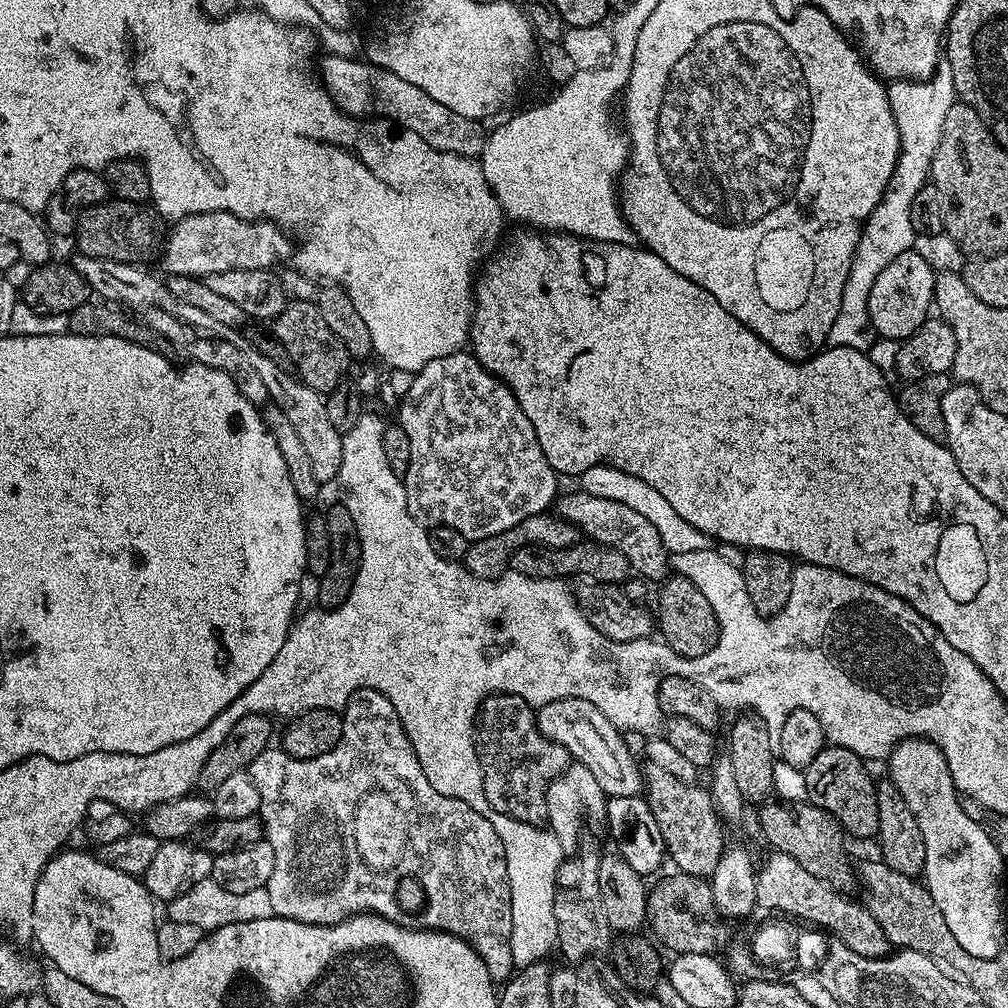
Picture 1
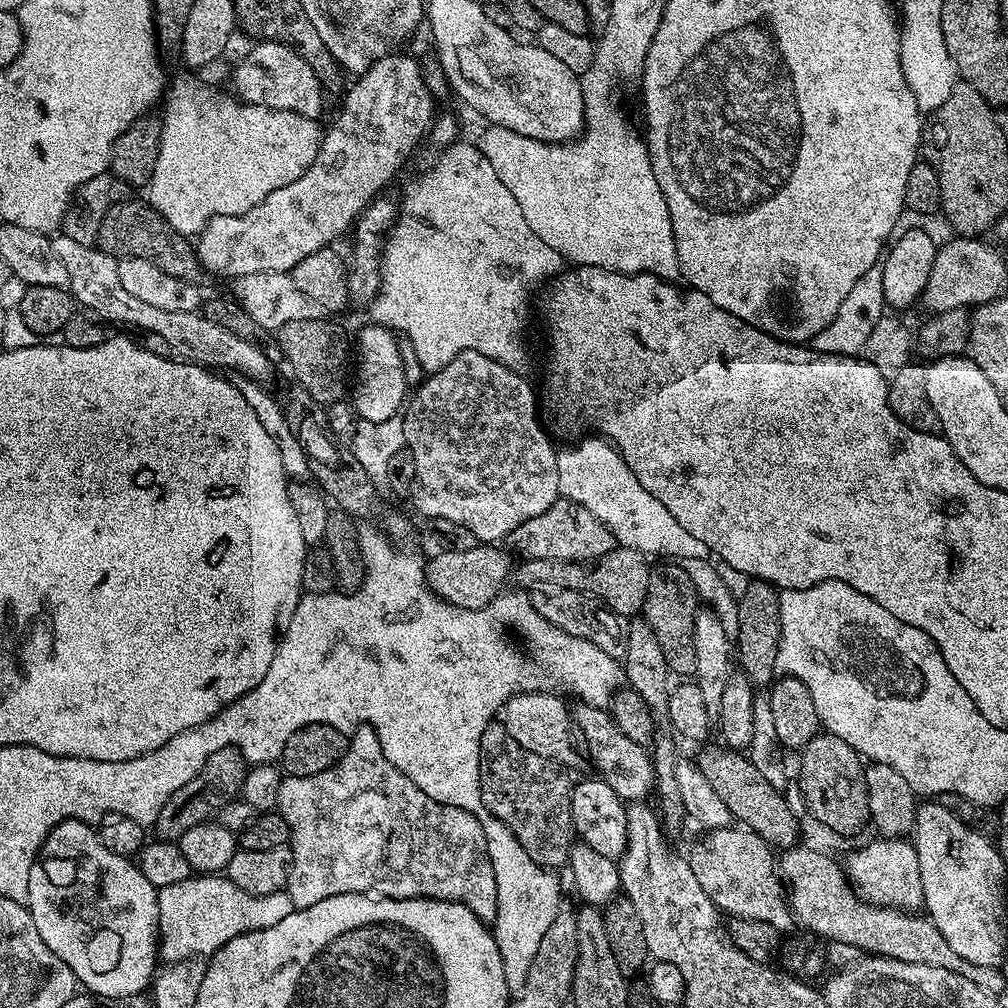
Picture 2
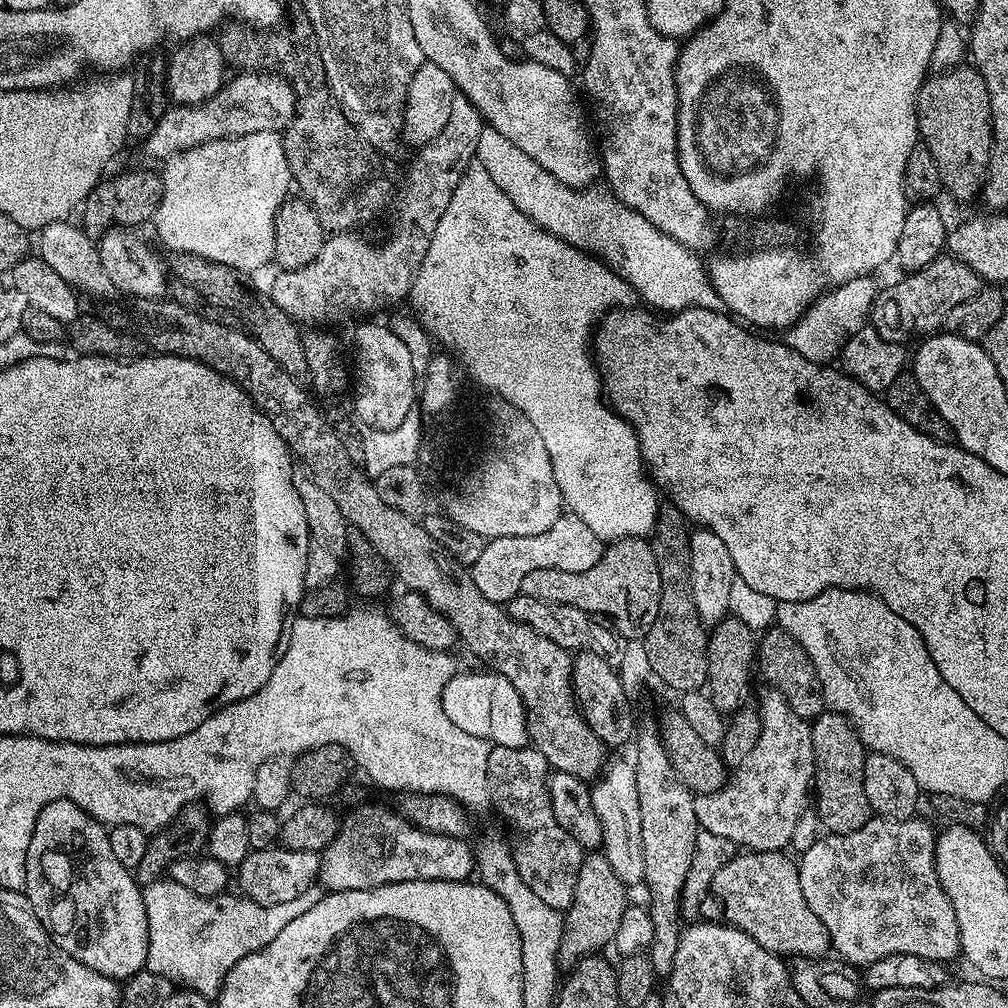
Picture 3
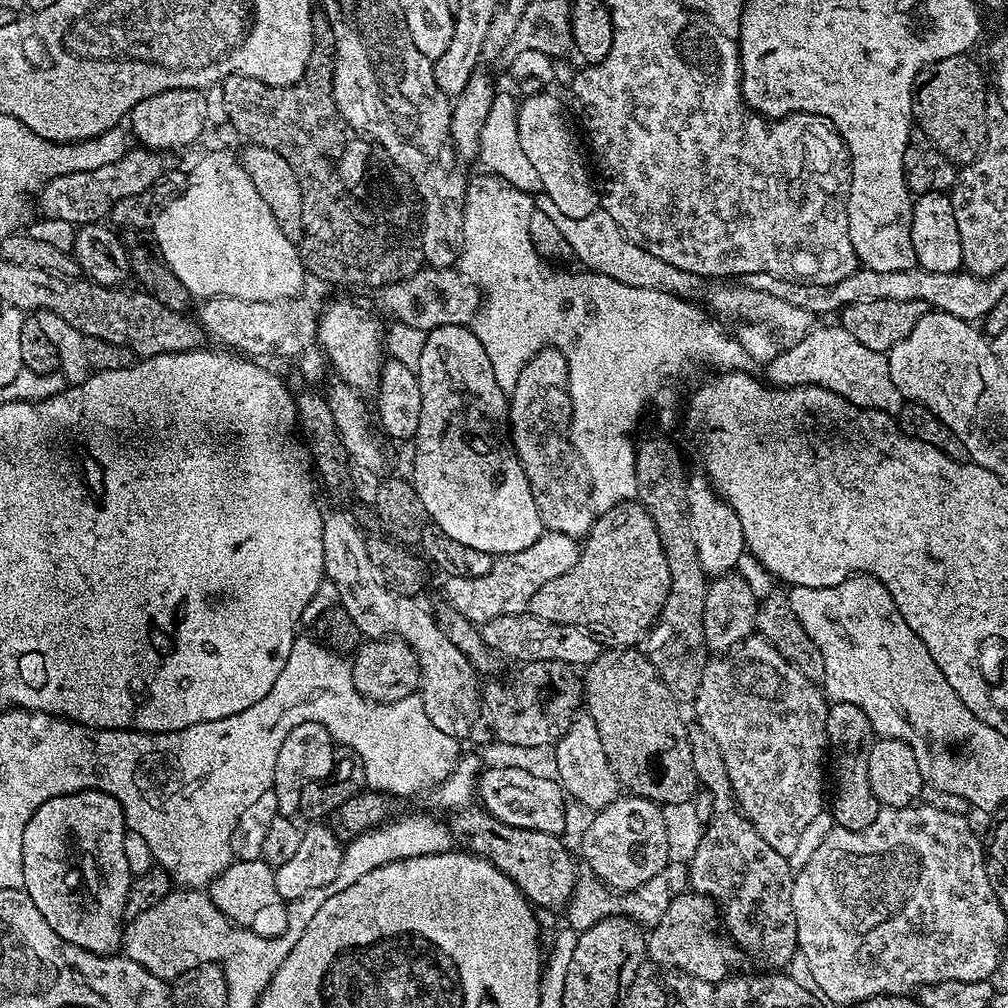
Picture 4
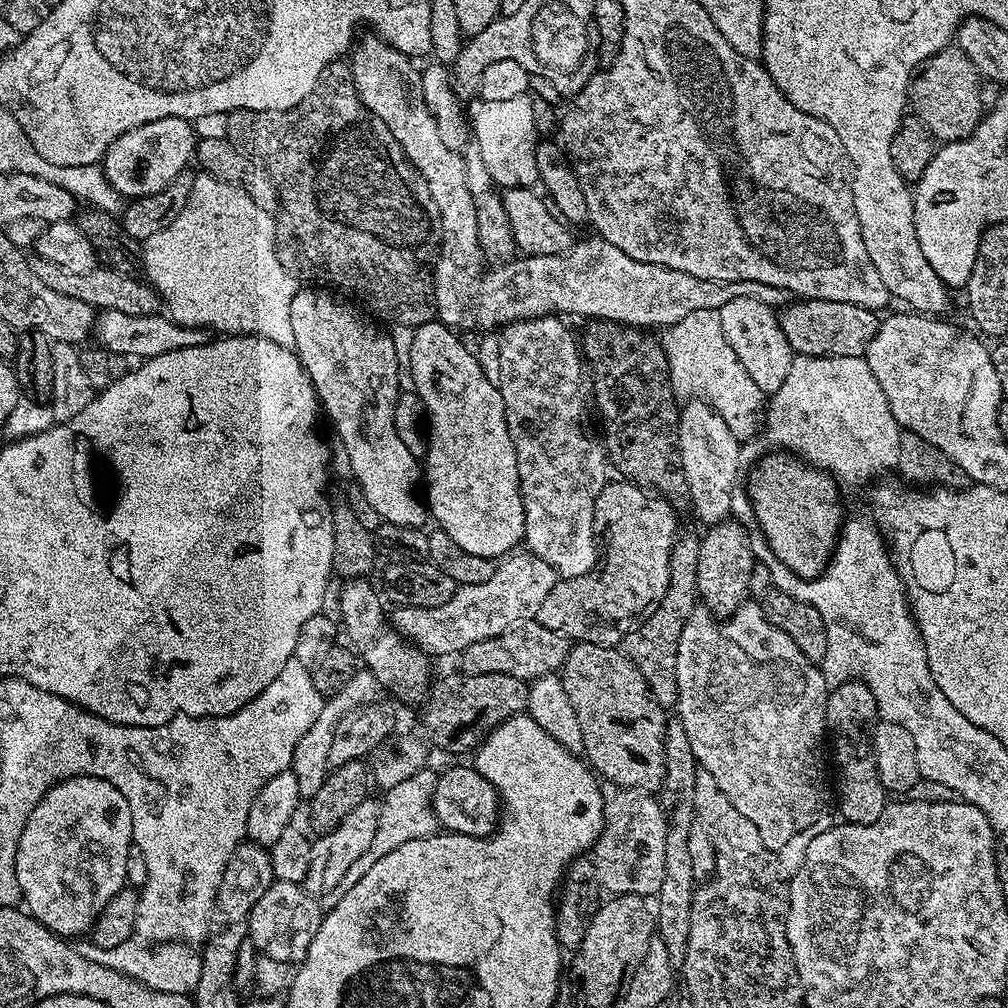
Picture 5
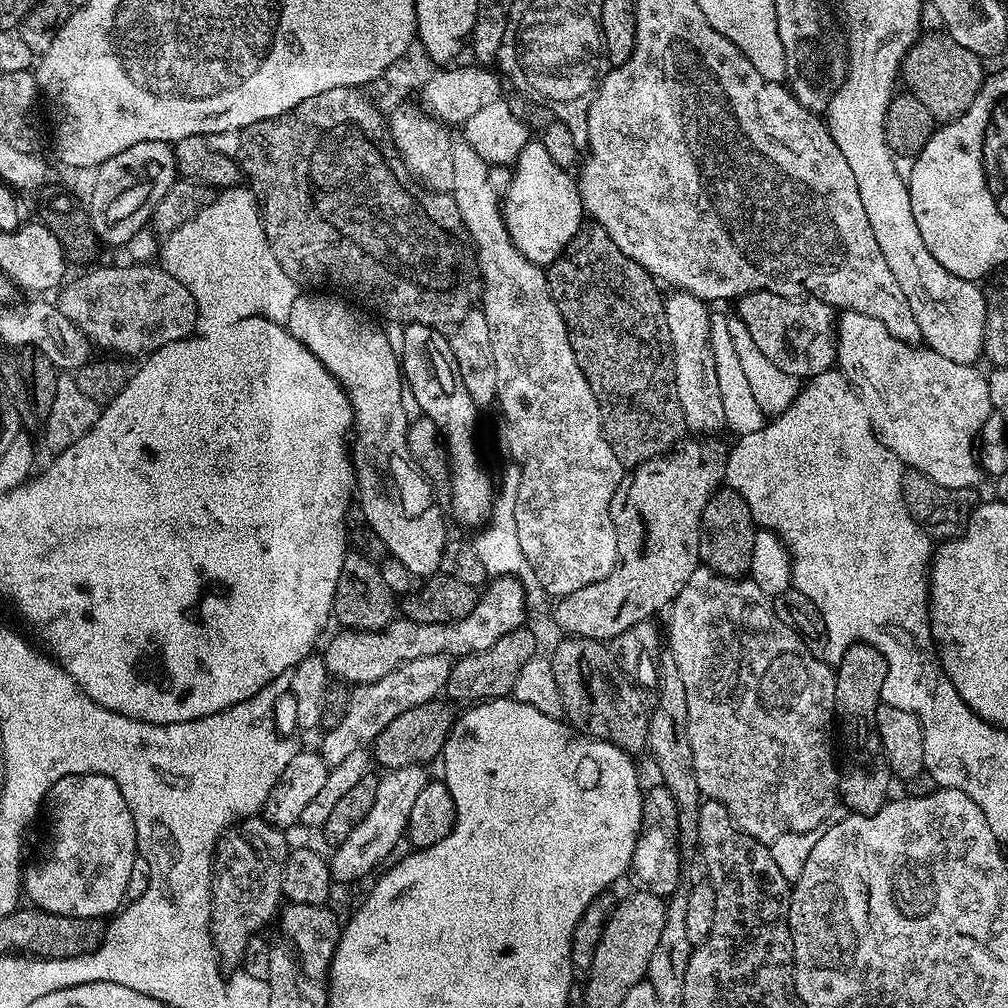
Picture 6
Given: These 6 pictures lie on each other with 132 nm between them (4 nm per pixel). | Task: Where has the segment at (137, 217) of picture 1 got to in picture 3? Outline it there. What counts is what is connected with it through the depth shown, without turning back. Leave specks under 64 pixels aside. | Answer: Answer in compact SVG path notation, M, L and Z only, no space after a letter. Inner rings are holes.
M185 252L173 255L171 259L170 272L175 279L186 282L186 286L194 286L194 290L198 290L198 294L202 294L208 304L222 306L222 310L230 310L230 314L234 314L237 321L255 336L256 341L270 354L270 358L274 358L274 362L278 362L278 366L286 370L286 374L297 378L307 377L308 367L304 336L302 331L300 332L301 325L282 310L278 310L278 306L266 298L265 293L263 296L258 289L251 288L244 281L245 273L241 269L210 262L206 258L198 258Z

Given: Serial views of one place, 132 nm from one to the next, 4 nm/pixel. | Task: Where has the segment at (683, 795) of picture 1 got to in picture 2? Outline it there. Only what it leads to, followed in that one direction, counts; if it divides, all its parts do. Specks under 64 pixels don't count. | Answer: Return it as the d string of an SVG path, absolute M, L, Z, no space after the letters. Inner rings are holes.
M583 702L577 703L575 706L577 708L574 708L574 724L575 727L578 729L579 735L582 737L582 740L583 740L582 735L584 735L584 740L586 743L588 743L588 752L590 755L592 755L592 760L594 763L596 763L597 770L600 771L597 772L599 779L606 781L606 783L608 783L608 785L610 786L610 790L614 790L614 794L618 794L620 796L621 801L624 802L647 801L649 799L647 796L650 795L651 797L656 787L655 766L652 764L652 756L650 755L649 749L647 747L640 745L638 742L634 742L633 739L628 738L626 734L623 733L622 730L619 729L618 725L613 720L611 711L602 708L595 708L594 706L590 706L589 704L585 704Z

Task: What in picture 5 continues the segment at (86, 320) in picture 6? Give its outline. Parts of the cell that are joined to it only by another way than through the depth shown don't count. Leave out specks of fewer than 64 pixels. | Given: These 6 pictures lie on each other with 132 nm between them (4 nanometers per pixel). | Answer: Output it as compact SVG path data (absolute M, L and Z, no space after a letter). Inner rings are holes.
M33 259L30 264L33 274L50 290L58 290L58 294L66 294L70 298L78 298L97 310L120 310L122 314L134 316L150 316L157 311L158 293L151 284L143 279L135 280L135 275L117 272L114 268L97 266L86 274L70 274L70 270L62 270L62 266L54 266L54 262Z

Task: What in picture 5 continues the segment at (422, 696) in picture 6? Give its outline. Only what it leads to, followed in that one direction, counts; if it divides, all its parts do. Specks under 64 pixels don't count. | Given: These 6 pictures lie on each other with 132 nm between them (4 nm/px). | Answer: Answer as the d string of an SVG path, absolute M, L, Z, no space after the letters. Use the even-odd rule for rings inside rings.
M357 670L354 678L350 678L350 682L346 682L346 686L342 686L340 692L325 699L318 718L314 718L314 726L310 726L310 730L306 730L306 734L302 734L302 738L298 738L298 746L294 746L292 754L290 770L294 774L294 778L298 778L298 790L301 797L310 798L314 794L318 794L318 786L322 786L322 782L328 777L330 771L328 767L330 746L333 744L336 735L338 735L338 729L341 727L344 717L353 708L358 708L361 704L371 701L375 697L372 695L376 691L381 691L381 688L382 685L377 682L374 673L367 670Z

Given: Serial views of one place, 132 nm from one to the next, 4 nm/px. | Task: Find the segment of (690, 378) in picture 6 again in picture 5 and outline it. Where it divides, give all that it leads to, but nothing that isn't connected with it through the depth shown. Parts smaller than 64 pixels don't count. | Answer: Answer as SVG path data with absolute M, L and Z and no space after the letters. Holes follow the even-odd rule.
M692 398L687 401L688 405L680 408L680 421L678 426L678 446L680 447L680 457L682 458L682 474L686 474L686 486L688 487L687 499L692 500L692 508L696 511L698 519L704 526L721 524L722 521L732 516L732 496L738 490L736 479L740 476L740 448L741 441L730 434L730 426L712 409L712 405L705 400Z

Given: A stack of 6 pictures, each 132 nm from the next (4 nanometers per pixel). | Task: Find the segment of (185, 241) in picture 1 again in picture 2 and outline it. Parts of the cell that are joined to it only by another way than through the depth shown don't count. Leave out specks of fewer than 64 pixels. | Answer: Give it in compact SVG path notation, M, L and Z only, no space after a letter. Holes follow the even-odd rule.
M393 54L378 58L374 66L359 73L356 80L343 93L344 106L332 120L329 128L323 129L320 137L320 152L316 160L294 182L274 190L258 206L237 216L215 216L195 237L196 256L205 273L235 278L246 274L263 272L291 273L302 258L318 250L335 245L344 231L351 229L360 219L360 213L381 195L380 192L396 176L396 171L408 160L408 155L420 144L420 139L429 135L434 119L434 97L425 79L426 72L412 56Z

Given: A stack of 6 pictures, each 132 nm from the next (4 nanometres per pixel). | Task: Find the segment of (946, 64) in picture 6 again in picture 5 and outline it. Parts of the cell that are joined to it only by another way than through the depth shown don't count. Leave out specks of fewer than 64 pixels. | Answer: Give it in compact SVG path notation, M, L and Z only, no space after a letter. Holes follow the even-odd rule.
M949 46L913 70L912 79L908 81L908 104L937 141L965 140L980 125L980 117L986 112L980 84L982 77L974 62L970 62L958 46Z

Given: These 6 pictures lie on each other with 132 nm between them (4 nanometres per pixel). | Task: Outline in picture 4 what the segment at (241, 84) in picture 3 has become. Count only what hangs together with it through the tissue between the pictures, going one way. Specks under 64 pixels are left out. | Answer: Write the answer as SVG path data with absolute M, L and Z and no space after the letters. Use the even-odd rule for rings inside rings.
M143 146L135 147L129 147L110 166L98 166L98 170L75 172L47 180L38 193L38 208L40 204L41 213L50 218L62 218L62 222L70 222L73 226L99 224L119 200L148 192L151 184L171 166L173 157Z

